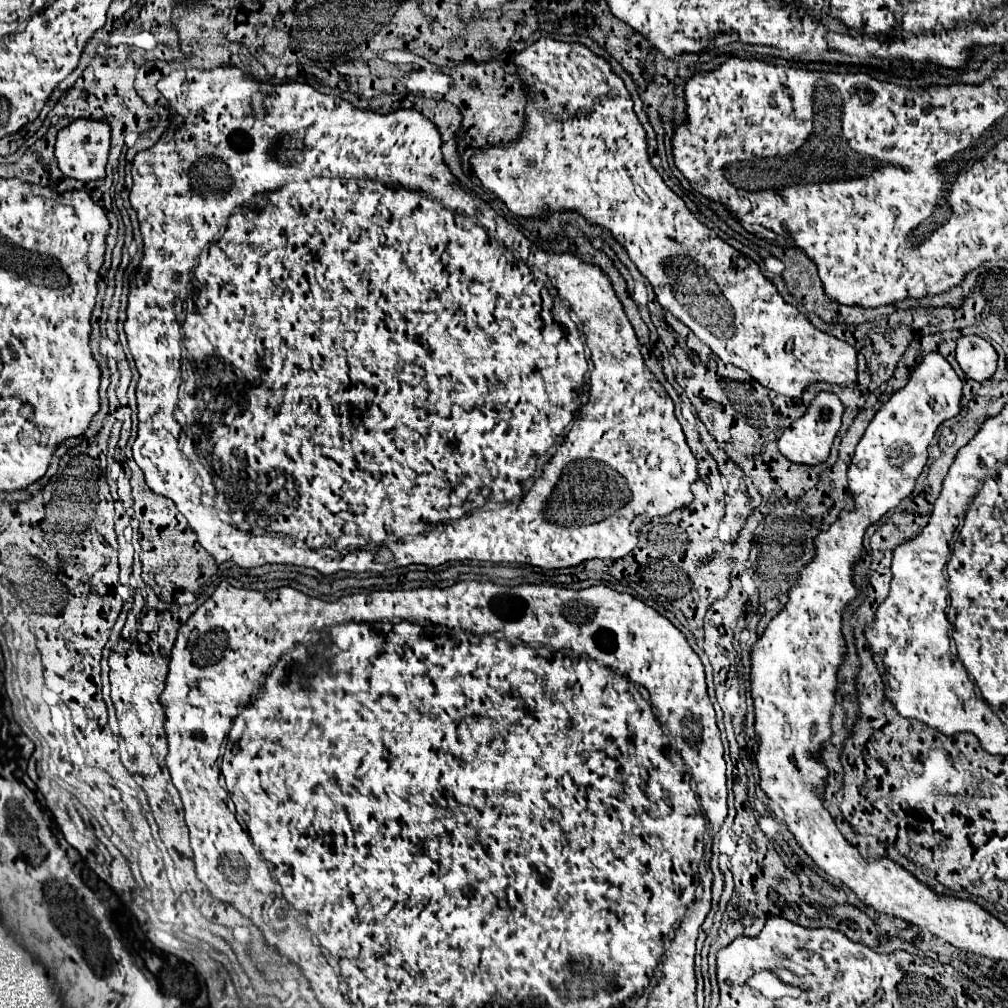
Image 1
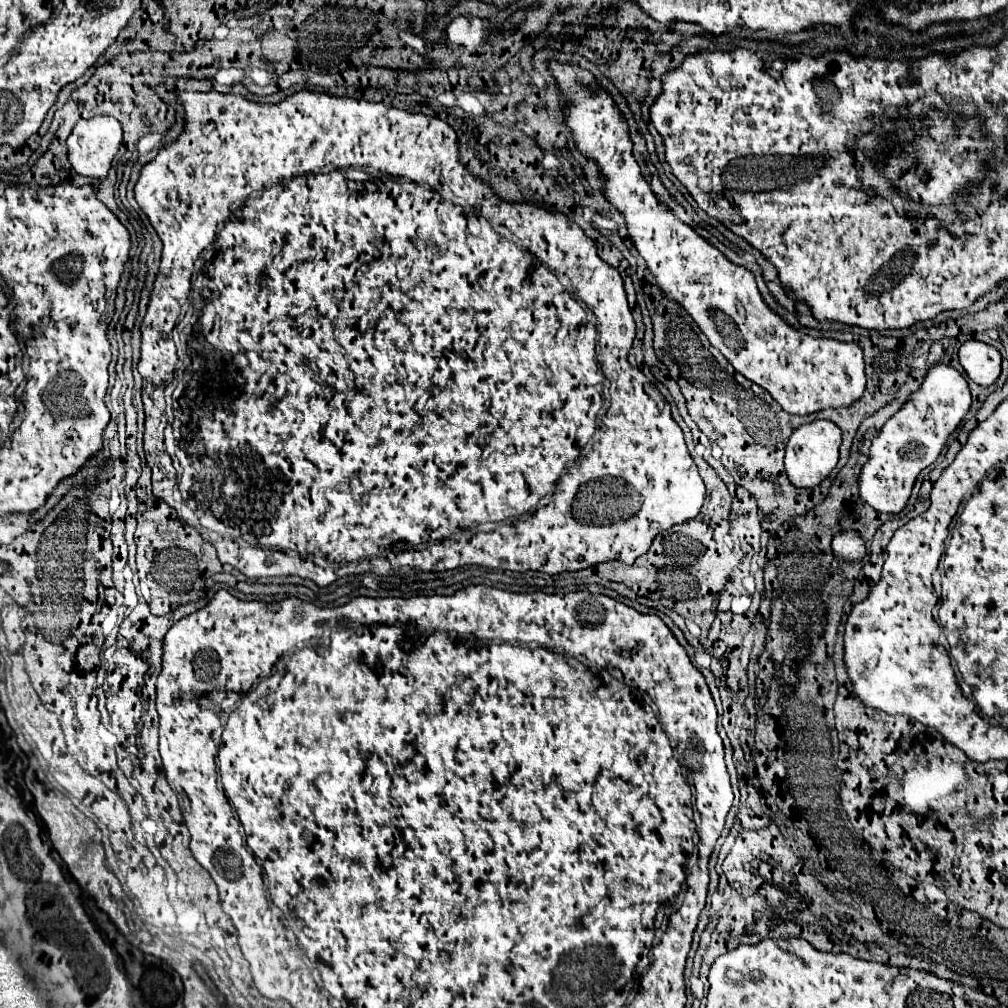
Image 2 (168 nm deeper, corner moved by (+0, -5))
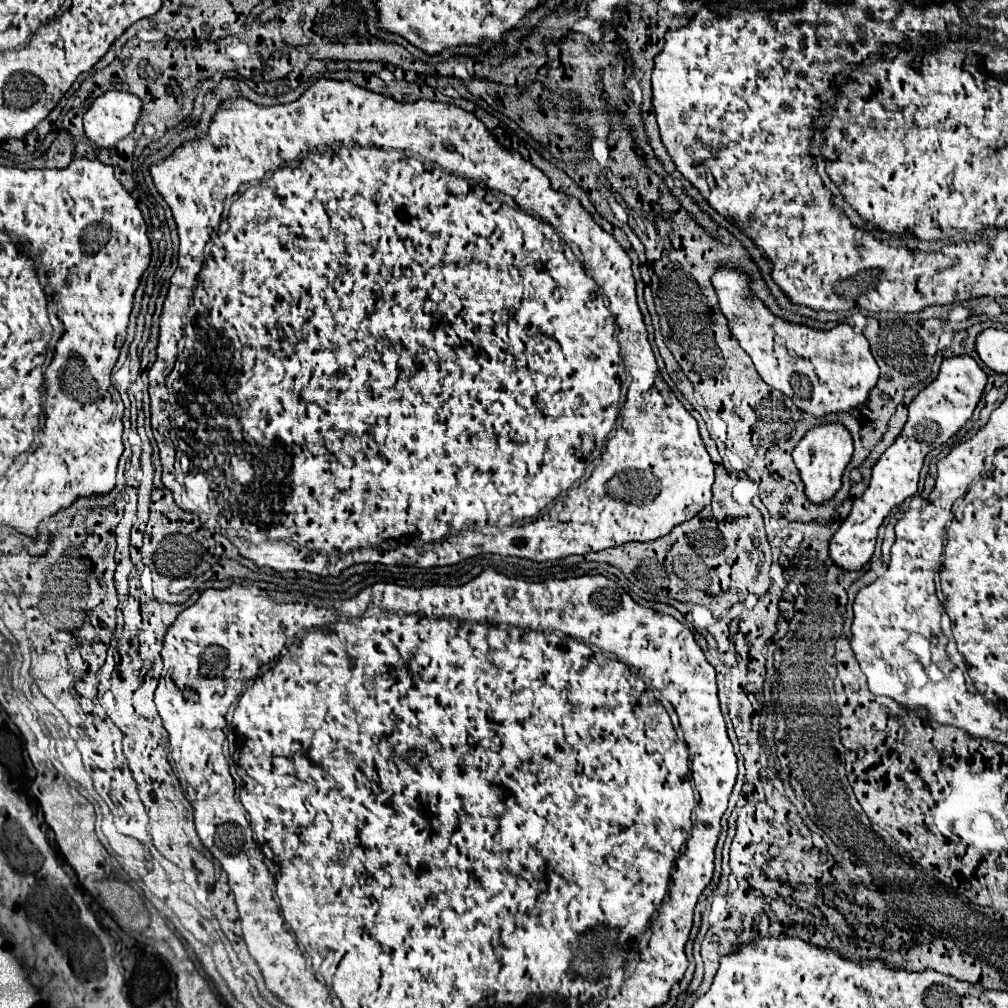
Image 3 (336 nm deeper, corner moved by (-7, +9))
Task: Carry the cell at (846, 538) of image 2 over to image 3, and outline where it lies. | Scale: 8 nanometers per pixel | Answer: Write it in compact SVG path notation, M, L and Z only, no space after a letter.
M968 356L944 358L940 374L930 382L908 406L908 422L898 434L896 442L880 456L872 470L872 480L868 490L854 500L850 516L840 524L838 532L830 540L830 560L840 570L862 570L864 564L874 556L876 536L884 516L906 498L916 494L918 476L928 452L936 446L942 446L950 436L954 436L974 414L974 408L986 386L986 372L980 364Z

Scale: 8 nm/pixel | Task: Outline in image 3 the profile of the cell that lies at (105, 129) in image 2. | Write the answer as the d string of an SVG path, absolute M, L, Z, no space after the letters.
M110 90L98 96L84 114L86 136L102 148L112 148L128 136L142 112L142 100L130 92Z

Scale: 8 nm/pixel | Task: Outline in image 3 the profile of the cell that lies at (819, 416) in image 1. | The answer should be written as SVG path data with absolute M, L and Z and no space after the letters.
M820 424L812 428L794 448L792 456L800 470L804 482L804 494L812 504L824 504L836 496L842 486L842 474L848 462L852 460L852 436L840 424Z

